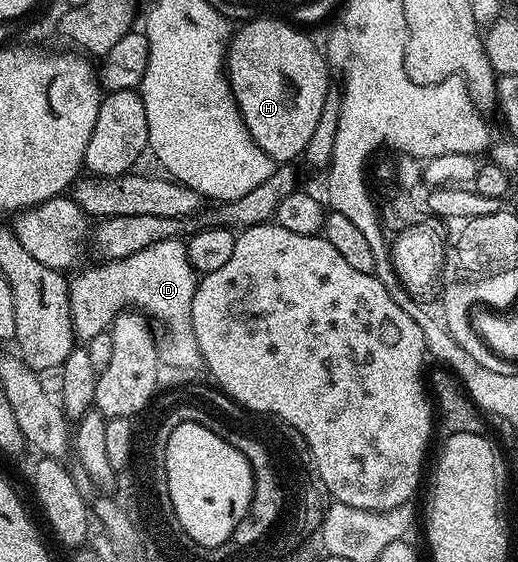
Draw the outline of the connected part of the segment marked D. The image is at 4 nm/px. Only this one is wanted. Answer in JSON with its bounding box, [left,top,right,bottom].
[107,237,206,373]

